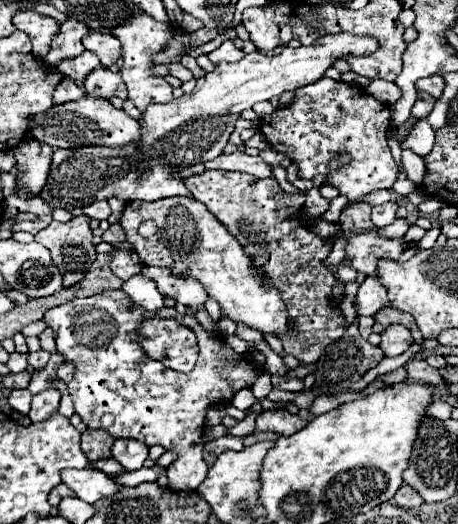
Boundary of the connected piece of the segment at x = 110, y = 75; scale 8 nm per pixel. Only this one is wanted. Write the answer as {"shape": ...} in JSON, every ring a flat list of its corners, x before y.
{"shape":[[96,67,94,71,90,71,84,79,84,93,88,97,120,97,120,99,128,99,126,95,126,85,122,83,120,73,114,73,110,69,104,67]]}

